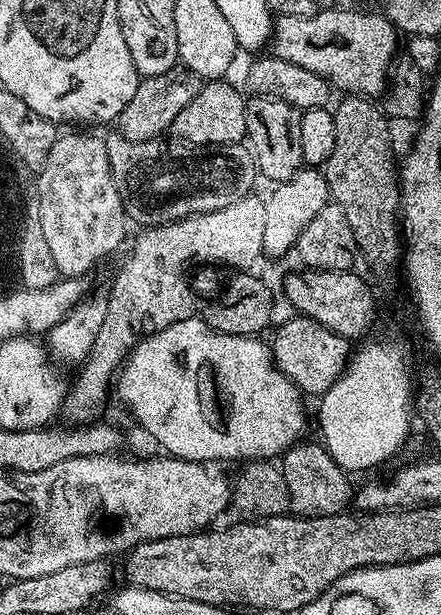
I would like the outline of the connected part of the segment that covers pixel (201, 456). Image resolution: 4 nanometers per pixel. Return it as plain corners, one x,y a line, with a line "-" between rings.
195,317
176,321
176,325
168,325
168,329
160,329
145,337
139,338
134,350
126,356
122,370
116,376
116,395
128,410
134,411
134,419
159,443
165,454
176,459
187,459
197,463
209,464
210,459
270,459
273,455
281,456
289,447
303,438
306,431
306,407
302,404
303,392
272,362
272,351
262,344
263,340
249,335
225,335
207,325
205,318

